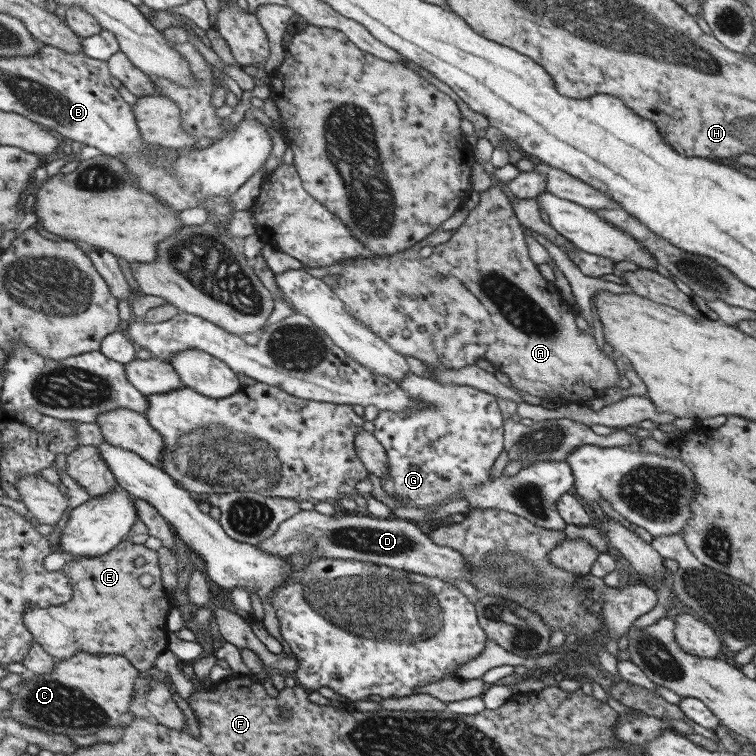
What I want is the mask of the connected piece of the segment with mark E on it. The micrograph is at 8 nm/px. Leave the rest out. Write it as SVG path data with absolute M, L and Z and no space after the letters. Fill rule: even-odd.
M122 539L109 552L99 556L77 557L70 559L61 567L61 571L70 580L71 598L67 603L47 608L27 608L23 612L21 622L31 633L31 637L47 654L56 660L67 660L77 652L87 654L111 654L125 657L138 672L149 669L154 665L155 658L166 649L164 627L165 614L169 613L171 603L166 590L162 589L160 580L161 570L157 566L155 551L147 549L142 544L133 544ZM141 556L144 563L135 567L133 559ZM143 574L151 576L151 586L143 588L139 584L139 577Z

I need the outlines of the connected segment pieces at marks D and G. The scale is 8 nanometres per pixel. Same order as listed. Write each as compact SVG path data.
M300 510L284 520L267 540L255 544L261 551L279 557L289 554L318 554L319 557L351 559L385 565L394 569L435 576L453 582L456 579L469 582L465 558L453 548L433 544L411 520L397 518L371 518L344 513L337 517L323 515L312 510Z
M413 374L406 375L399 387L409 393L413 399L419 399L422 402L421 408L409 414L403 412L393 414L389 410L381 410L372 421L374 426L372 436L385 450L389 463L387 476L385 480L379 479L379 485L387 495L397 497L399 506L417 508L434 504L437 506L441 500L443 504L450 496L460 493L460 497L468 502L467 511L471 508L495 509L520 516L541 528L563 530L566 522L557 514L555 501L562 494L571 492L574 483L571 469L565 461L535 462L529 467L520 468L513 476L500 474L497 478L489 478L490 468L502 451L503 431L503 418L493 395L473 387L438 384L430 378L421 378Z

